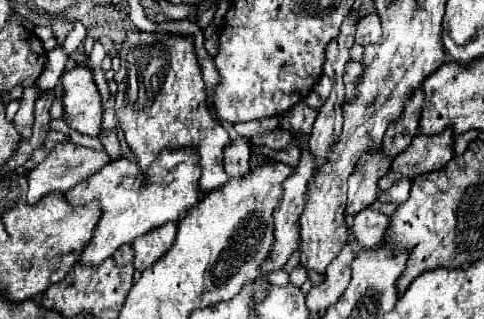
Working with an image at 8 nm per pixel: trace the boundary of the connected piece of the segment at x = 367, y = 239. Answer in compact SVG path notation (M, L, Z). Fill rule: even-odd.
M364 209L354 217L354 237L362 247L378 247L378 243L384 241L386 229L390 225L390 219L374 209Z

